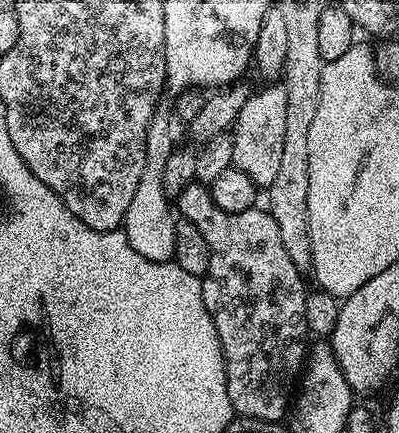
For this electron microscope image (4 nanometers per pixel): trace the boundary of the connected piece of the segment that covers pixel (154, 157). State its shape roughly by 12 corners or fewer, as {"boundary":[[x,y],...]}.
{"boundary":[[153,115],[145,171],[127,204],[127,244],[168,262],[178,219],[159,189],[170,115]]}

